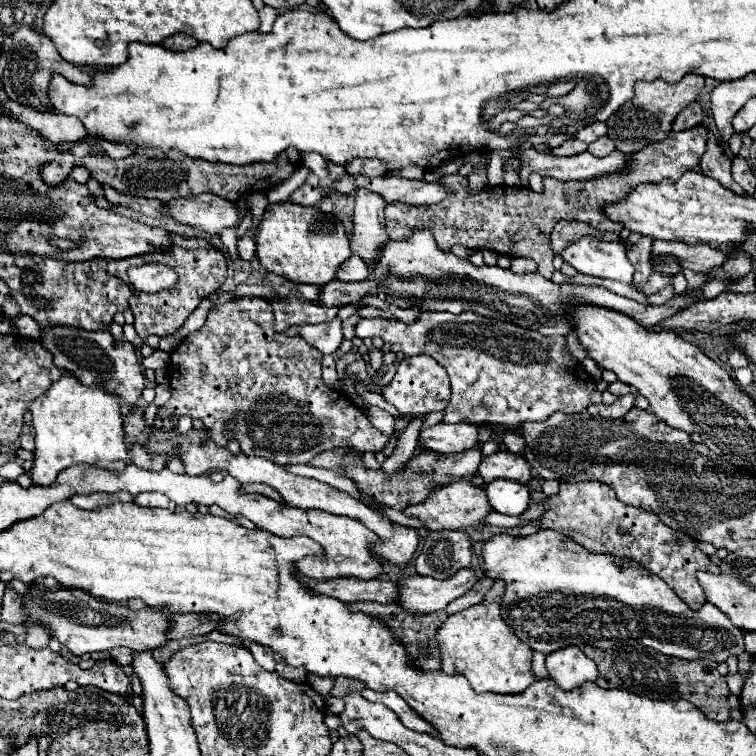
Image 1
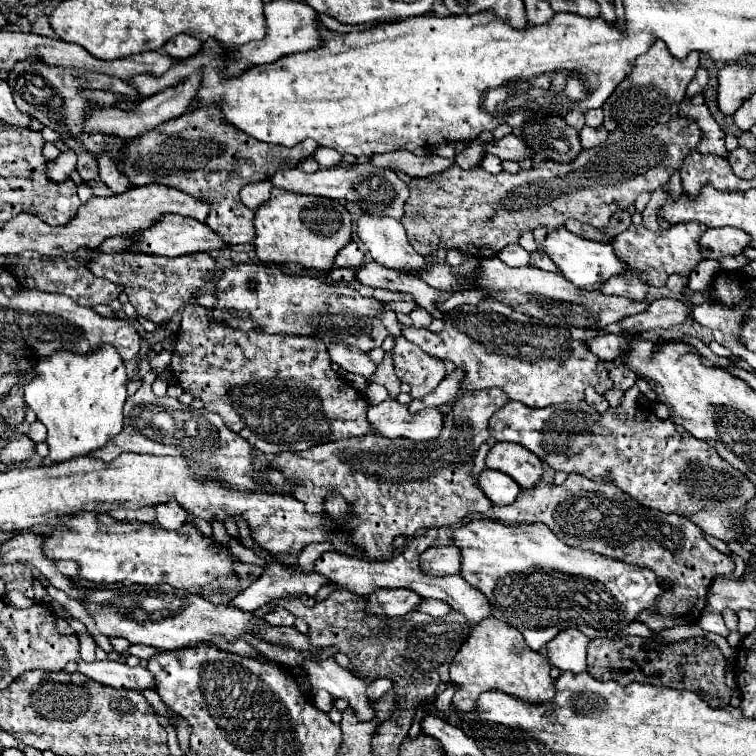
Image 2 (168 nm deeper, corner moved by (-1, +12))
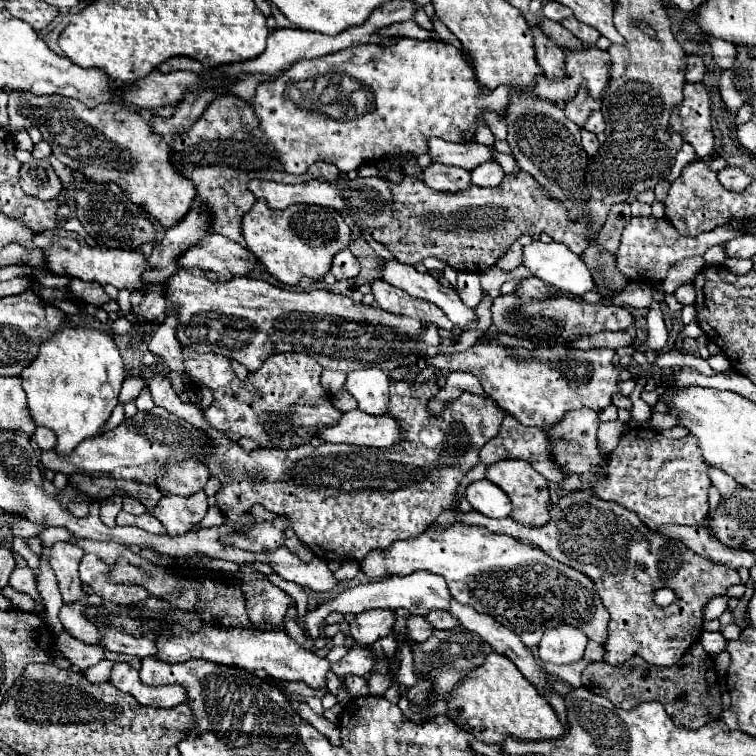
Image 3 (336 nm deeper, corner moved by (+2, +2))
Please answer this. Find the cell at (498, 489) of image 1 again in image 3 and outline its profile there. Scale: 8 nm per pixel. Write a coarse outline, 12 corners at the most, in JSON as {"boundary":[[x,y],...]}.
{"boundary":[[489,480],[469,484],[465,496],[483,516],[505,518],[509,496]]}

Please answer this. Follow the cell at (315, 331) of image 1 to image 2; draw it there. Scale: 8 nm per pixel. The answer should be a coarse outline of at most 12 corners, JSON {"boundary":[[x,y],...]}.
{"boundary":[[328,344],[332,362],[346,372],[370,376],[376,364],[356,346]]}

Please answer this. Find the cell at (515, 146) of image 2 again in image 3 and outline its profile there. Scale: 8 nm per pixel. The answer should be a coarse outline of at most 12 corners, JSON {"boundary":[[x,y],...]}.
{"boundary":[[429,138],[429,156],[473,170],[491,160],[491,146]]}

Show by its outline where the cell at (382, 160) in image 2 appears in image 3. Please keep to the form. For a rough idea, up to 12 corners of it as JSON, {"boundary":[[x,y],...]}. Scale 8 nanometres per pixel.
{"boundary":[[435,162],[423,182],[439,192],[471,186],[469,170]]}

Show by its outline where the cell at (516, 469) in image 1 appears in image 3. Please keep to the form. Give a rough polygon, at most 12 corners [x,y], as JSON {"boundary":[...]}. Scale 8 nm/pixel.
{"boundary":[[523,460],[487,468],[523,526],[551,520],[547,480]]}

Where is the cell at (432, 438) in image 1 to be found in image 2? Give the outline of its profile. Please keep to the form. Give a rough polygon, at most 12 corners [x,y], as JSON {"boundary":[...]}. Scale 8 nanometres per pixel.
{"boundary":[[394,398],[368,406],[376,434],[422,442],[440,436],[444,412],[410,414]]}

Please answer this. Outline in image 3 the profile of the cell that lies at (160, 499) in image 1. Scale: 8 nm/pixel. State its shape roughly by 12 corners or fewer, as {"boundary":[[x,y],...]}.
{"boundary":[[207,494],[163,496],[153,514],[167,534],[193,530],[207,514]]}

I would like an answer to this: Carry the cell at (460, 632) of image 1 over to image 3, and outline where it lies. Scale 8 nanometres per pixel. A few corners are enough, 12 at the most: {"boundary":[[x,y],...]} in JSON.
{"boundary":[[489,654],[447,718],[485,744],[561,738],[551,704]]}

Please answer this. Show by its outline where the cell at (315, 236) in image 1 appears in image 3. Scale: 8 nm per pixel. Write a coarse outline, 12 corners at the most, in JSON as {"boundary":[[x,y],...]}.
{"boundary":[[311,204],[243,216],[247,248],[289,286],[321,280],[349,244],[341,214]]}

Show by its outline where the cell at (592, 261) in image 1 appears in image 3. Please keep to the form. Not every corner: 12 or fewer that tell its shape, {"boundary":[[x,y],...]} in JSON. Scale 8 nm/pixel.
{"boundary":[[559,242],[523,246],[521,266],[575,296],[595,288],[581,256]]}

